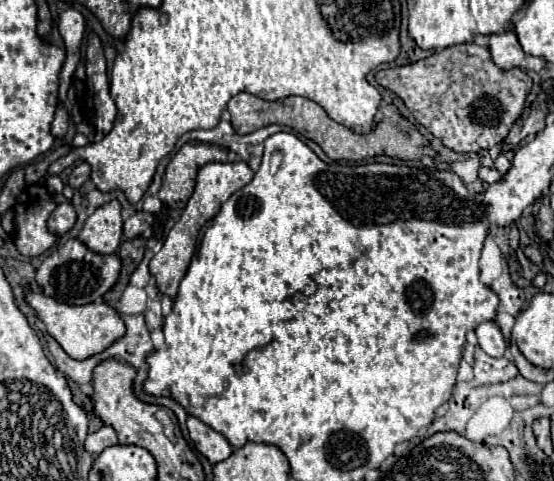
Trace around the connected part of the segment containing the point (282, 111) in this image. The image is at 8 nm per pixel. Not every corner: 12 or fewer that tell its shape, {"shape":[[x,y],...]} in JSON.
{"shape":[[307,97],[229,101],[239,135],[279,123],[331,159],[435,155],[397,107],[379,109],[365,135],[331,121]]}

